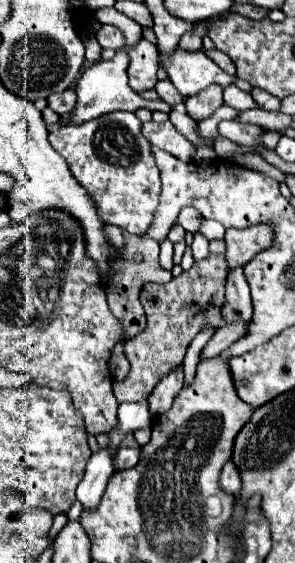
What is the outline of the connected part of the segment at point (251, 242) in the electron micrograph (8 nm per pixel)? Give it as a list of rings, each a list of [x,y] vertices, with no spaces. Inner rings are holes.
[[[256,224],[244,230],[228,228],[224,240],[226,240],[228,266],[234,268],[236,264],[246,264],[258,252],[270,248],[274,240],[274,228],[270,224]]]

